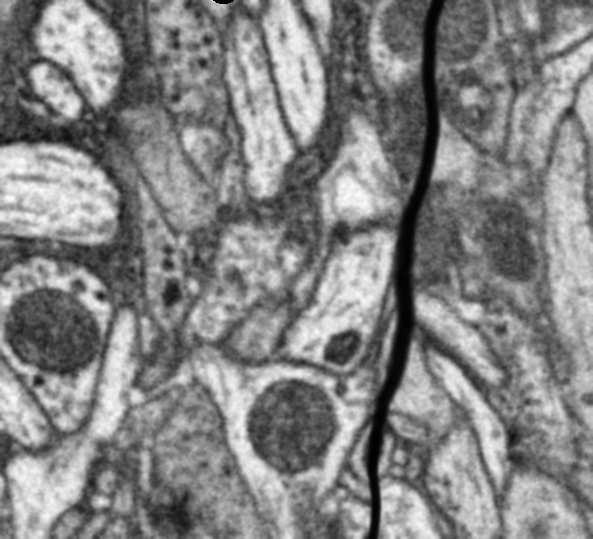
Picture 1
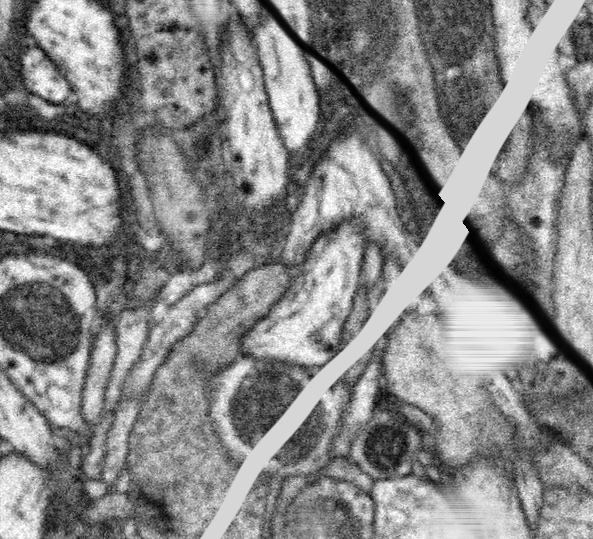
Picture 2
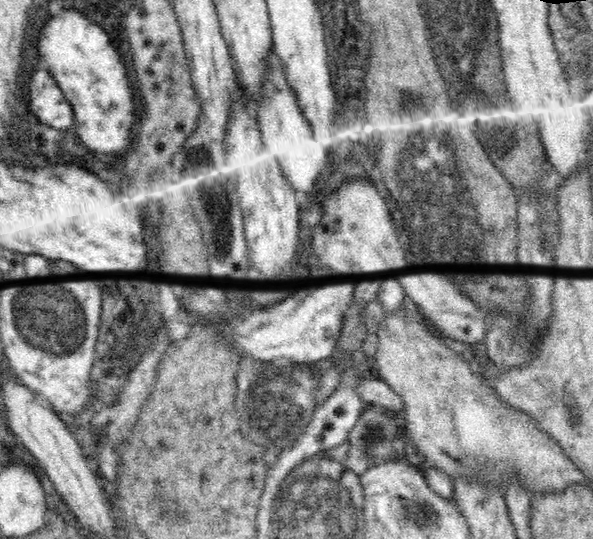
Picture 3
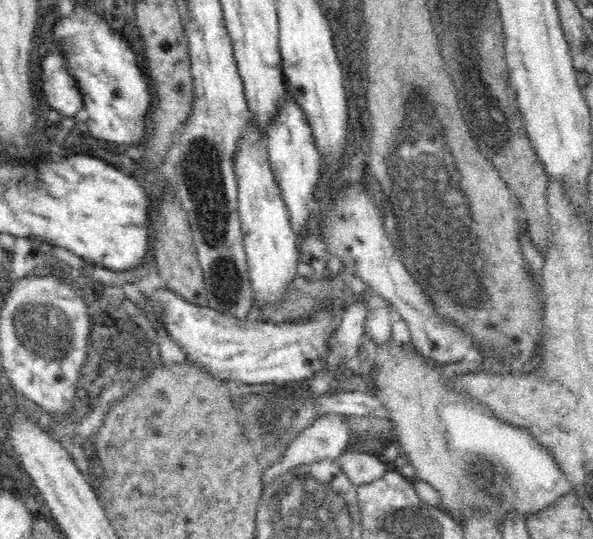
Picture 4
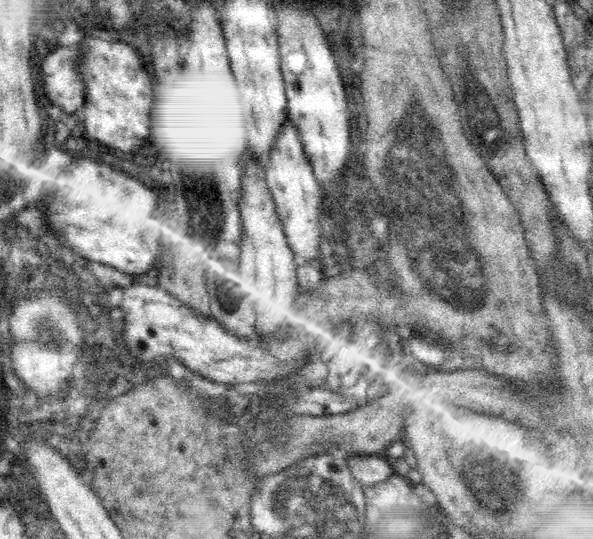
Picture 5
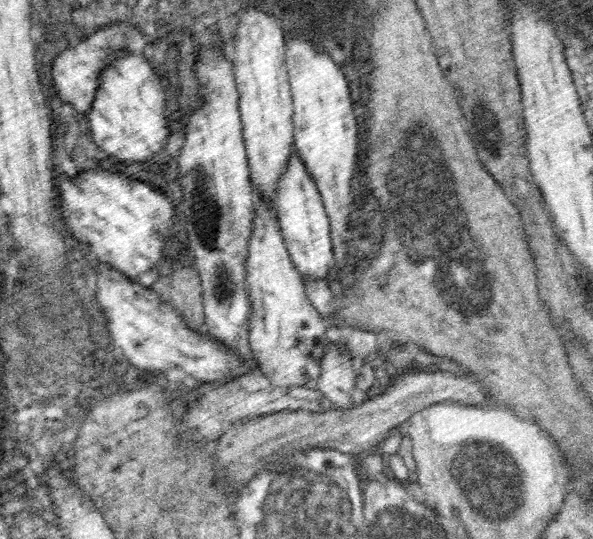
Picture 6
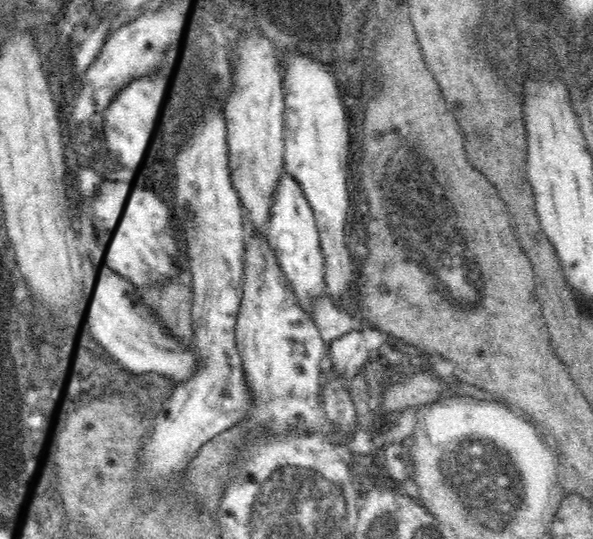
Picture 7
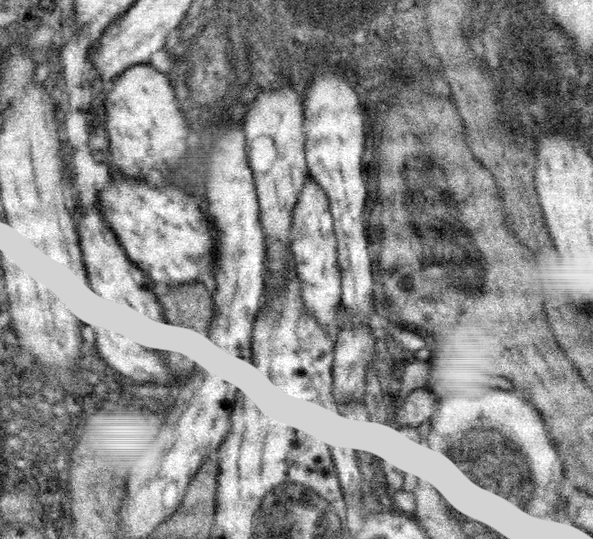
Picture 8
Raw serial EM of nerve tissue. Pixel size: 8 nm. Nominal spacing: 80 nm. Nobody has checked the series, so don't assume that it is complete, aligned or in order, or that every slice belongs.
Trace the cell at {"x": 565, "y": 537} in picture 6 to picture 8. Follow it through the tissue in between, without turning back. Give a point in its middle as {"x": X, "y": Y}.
{"x": 583, "y": 511}

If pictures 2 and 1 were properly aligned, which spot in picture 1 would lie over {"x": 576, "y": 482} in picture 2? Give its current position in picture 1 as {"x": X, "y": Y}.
{"x": 544, "y": 477}

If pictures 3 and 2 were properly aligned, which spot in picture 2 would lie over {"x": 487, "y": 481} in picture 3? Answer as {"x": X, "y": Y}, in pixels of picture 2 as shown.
{"x": 501, "y": 494}

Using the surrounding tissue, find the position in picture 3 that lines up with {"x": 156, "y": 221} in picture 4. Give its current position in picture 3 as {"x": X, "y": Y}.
{"x": 163, "y": 235}

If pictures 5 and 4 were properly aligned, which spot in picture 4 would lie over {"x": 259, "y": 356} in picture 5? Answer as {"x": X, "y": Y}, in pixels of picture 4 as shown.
{"x": 255, "y": 354}

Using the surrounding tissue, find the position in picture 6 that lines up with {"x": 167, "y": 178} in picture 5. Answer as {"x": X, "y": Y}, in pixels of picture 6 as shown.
{"x": 171, "y": 180}

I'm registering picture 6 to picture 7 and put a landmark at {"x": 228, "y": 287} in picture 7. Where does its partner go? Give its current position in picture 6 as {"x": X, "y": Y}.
{"x": 238, "y": 290}

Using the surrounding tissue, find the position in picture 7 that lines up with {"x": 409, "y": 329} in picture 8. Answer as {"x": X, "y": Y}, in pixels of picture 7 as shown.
{"x": 399, "y": 339}

